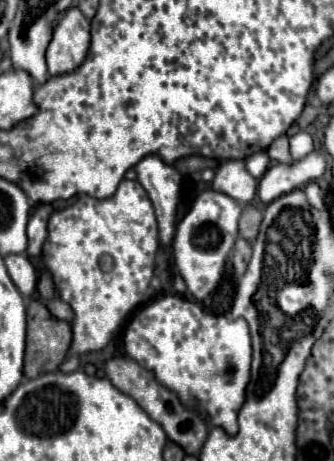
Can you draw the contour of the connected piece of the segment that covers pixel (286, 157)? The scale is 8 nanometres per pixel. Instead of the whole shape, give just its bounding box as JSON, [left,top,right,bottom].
[267,135,293,165]

